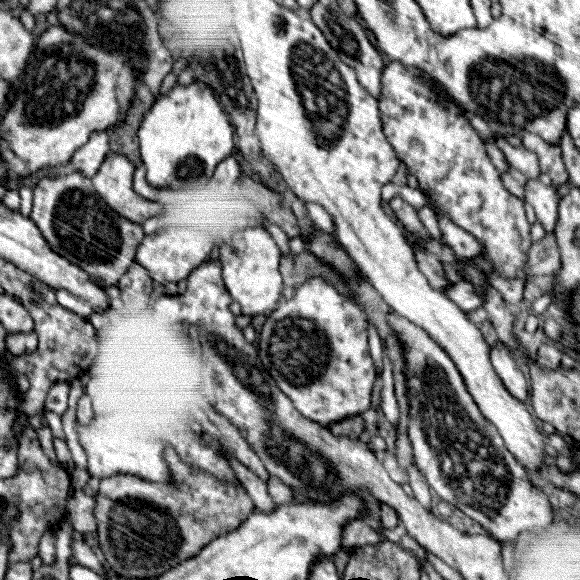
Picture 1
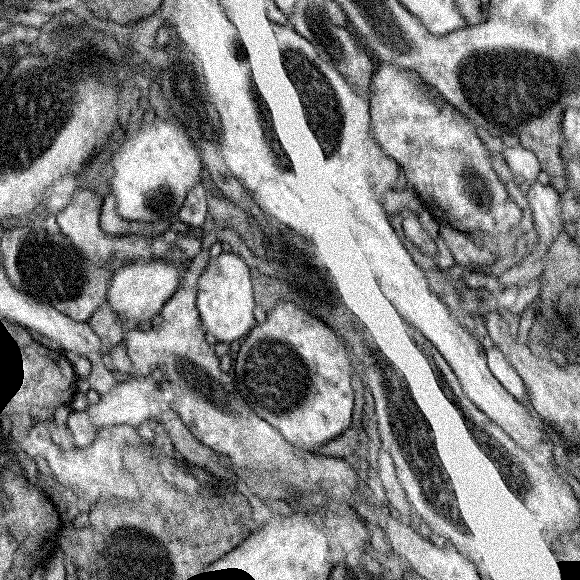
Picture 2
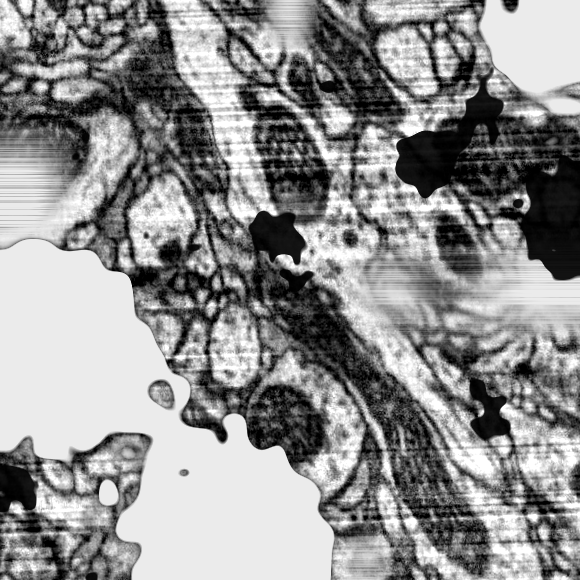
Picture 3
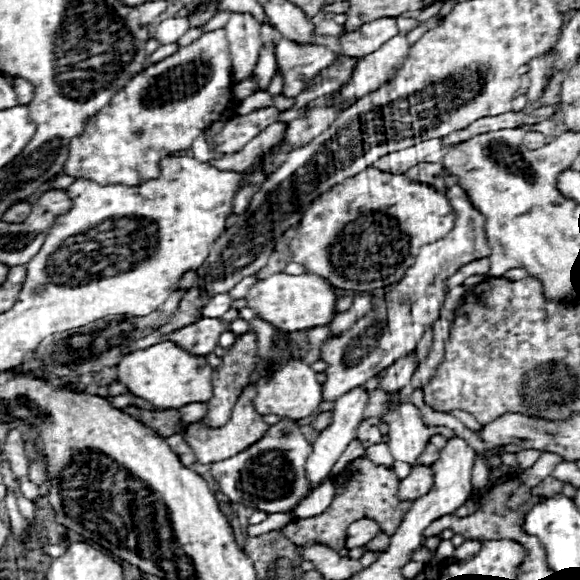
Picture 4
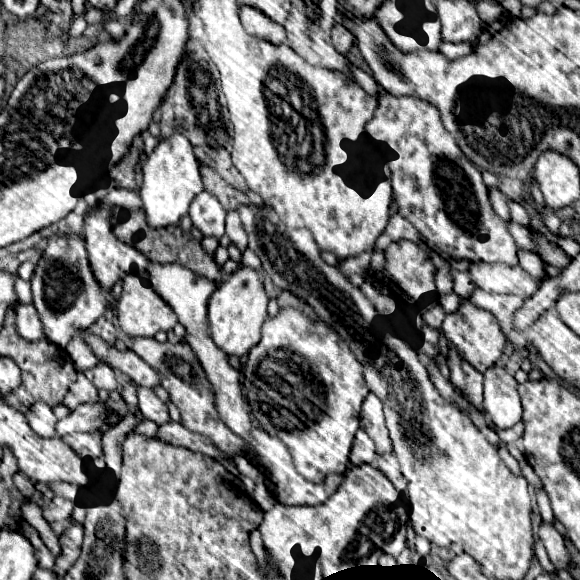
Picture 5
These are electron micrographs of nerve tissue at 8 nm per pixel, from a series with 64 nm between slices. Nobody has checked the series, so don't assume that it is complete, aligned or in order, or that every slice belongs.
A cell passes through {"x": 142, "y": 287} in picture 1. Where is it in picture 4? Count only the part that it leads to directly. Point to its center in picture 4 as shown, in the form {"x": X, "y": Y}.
{"x": 323, "y": 419}

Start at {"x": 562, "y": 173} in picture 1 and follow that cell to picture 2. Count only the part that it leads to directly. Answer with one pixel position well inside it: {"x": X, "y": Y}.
{"x": 551, "y": 161}

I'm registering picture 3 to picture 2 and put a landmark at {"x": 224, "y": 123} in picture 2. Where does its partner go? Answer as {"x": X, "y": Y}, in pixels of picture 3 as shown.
{"x": 232, "y": 173}

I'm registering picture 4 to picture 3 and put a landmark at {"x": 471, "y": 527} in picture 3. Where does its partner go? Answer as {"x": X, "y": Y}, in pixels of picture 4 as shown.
{"x": 465, "y": 61}

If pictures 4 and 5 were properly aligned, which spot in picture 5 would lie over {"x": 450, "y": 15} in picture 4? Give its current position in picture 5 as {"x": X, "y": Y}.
{"x": 516, "y": 481}

